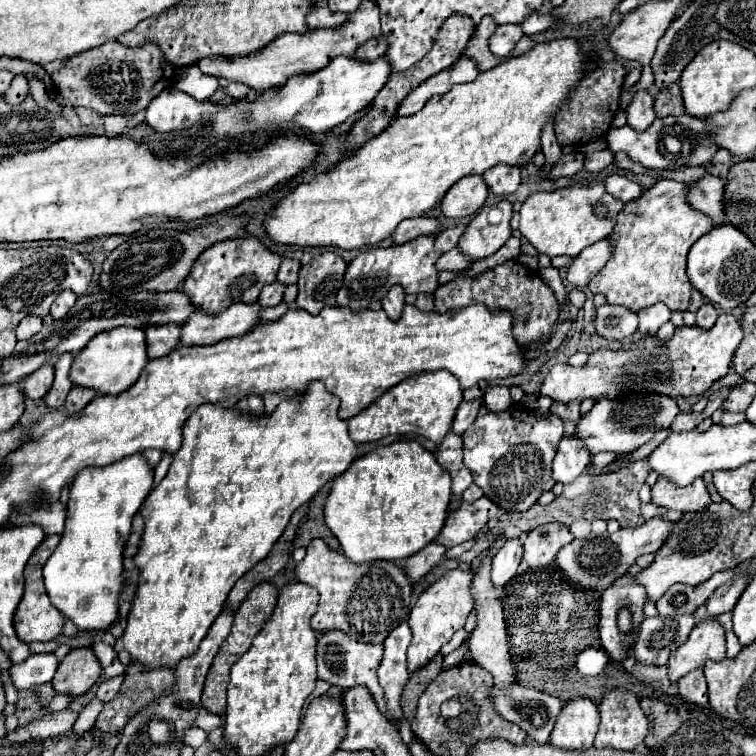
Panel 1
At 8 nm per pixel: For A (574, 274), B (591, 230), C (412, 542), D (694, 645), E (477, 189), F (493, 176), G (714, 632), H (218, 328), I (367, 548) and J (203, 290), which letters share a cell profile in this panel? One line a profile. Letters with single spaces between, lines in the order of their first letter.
A
B
C I
D G
E
F
H
J

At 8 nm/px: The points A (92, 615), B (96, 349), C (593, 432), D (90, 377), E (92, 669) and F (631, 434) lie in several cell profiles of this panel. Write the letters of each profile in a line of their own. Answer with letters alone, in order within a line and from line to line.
A
B D
C F
E

